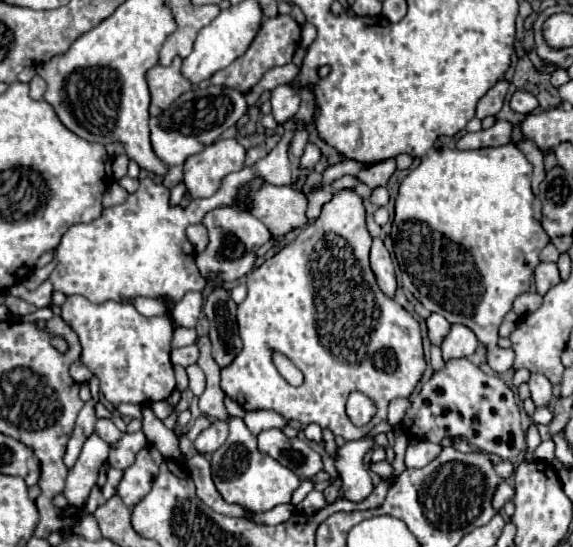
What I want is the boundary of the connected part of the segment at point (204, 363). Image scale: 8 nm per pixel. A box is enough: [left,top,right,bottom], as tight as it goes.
[196,337,228,421]

